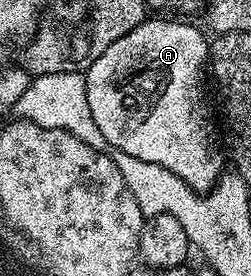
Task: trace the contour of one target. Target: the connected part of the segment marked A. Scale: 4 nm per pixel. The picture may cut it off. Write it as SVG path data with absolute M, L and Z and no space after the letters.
M149 17L138 27L131 29L131 33L119 37L119 41L115 41L115 45L109 46L103 53L103 57L99 57L99 61L95 61L89 66L88 71L84 72L87 81L87 105L91 105L91 117L95 117L95 125L99 125L99 133L103 133L103 137L109 142L110 148L114 151L131 153L131 157L139 157L139 161L163 165L163 169L171 169L171 173L175 173L175 177L179 177L192 191L202 193L210 191L223 174L223 168L221 168L223 151L222 148L220 151L213 144L213 127L209 124L209 107L205 104L205 75L207 79L207 60L210 55L210 40L208 38L205 40L204 33L192 27L191 24L176 23L173 19Z

